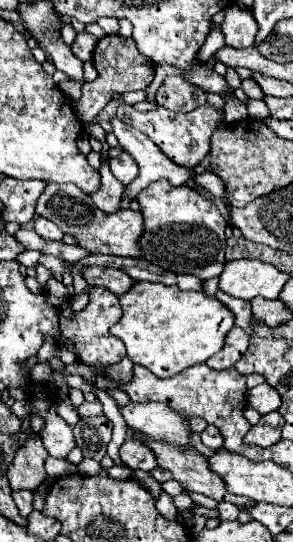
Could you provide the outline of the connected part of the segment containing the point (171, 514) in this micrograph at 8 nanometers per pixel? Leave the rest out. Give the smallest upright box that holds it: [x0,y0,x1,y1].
[156,492,176,520]

